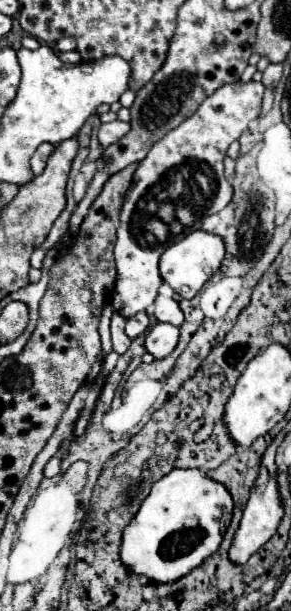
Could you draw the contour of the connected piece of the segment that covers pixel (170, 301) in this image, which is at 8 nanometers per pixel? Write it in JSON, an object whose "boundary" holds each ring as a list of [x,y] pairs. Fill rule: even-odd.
{"boundary":[[[163,285],[159,289],[159,295],[153,303],[153,315],[157,321],[163,321],[163,323],[171,323],[175,327],[179,327],[183,323],[183,311],[179,309],[179,303],[173,299],[173,291]]]}

